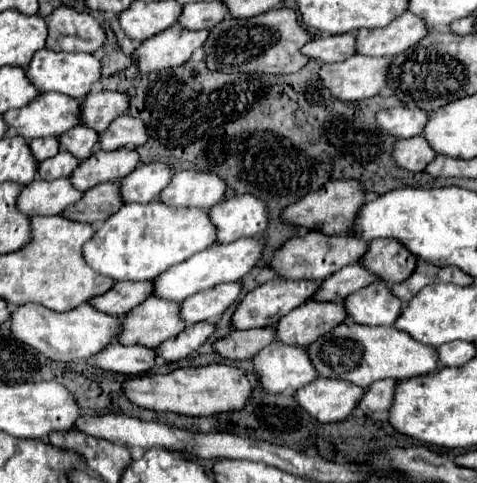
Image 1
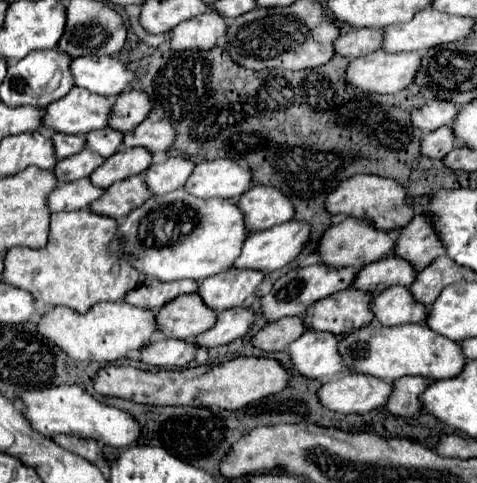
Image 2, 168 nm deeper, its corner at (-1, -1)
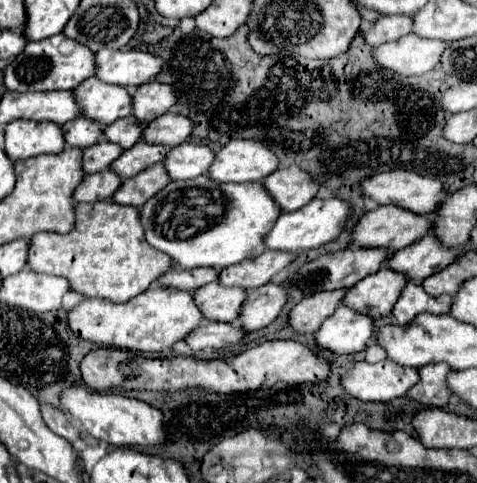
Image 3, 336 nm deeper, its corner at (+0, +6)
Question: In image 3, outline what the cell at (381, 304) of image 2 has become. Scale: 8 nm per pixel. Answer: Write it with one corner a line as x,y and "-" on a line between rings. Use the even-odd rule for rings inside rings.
408,283
406,289
400,293
398,303
392,309
392,315
396,317
396,321
400,325
408,325
418,313
434,313
434,315
442,315
442,313
450,313
454,303
452,295
440,295
438,299
428,295
422,285
416,283

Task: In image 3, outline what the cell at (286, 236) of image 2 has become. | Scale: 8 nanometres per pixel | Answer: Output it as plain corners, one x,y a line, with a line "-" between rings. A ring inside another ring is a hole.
316,197
302,209
292,213
282,213
282,217
278,217
274,229
266,235
266,247
274,251
294,251
294,253
322,247
334,241
344,231
350,215
352,215
352,205
348,201
338,197
328,197
328,199

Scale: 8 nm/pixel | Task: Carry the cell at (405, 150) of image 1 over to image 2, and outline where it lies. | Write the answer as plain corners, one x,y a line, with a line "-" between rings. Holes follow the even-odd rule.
449,126
437,128
421,138
421,156
431,160
441,160
455,146
455,136

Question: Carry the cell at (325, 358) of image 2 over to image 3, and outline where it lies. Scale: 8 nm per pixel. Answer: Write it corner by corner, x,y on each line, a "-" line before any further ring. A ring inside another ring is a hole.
340,305
332,317
322,323
322,329
314,335
318,345
332,353
358,353
372,339
376,331
374,319
362,311
354,311

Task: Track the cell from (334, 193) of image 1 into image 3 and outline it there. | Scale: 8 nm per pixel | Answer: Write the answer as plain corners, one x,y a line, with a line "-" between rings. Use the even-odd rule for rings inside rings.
392,169
386,173
376,173
372,177
368,177
362,183
362,193
368,199
378,201
380,205
396,205
402,209
410,209
414,213
422,213
422,215
434,215
442,203
442,199
446,197
444,193
444,185
438,179
430,179
424,175
418,175
414,171
406,171
406,169

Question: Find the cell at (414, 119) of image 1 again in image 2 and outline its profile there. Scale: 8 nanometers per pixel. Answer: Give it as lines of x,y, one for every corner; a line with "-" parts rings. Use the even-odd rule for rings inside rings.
431,100
419,110
411,112
411,126
419,128
421,132
433,132
441,126
449,126
455,118
457,108
453,104
441,102
441,100

